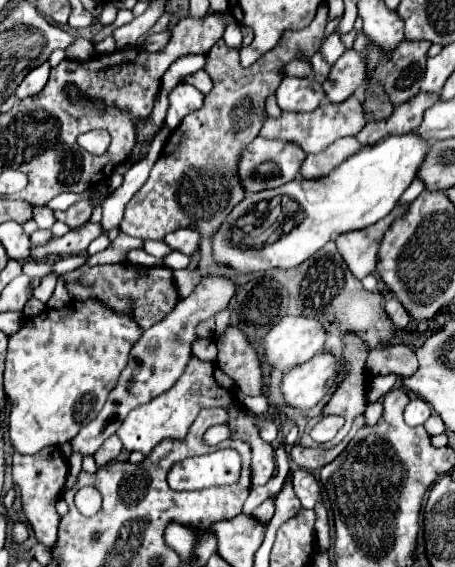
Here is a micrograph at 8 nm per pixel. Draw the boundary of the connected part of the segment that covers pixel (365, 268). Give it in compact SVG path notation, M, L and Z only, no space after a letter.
M396 206L386 220L380 220L378 224L372 224L370 228L362 228L362 232L346 232L346 236L338 236L336 248L344 262L348 264L350 272L362 280L364 276L372 274L376 270L376 252L382 242L384 232L392 224L394 218L402 216L408 206Z

